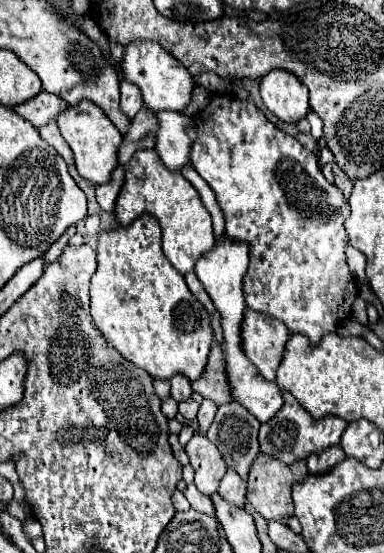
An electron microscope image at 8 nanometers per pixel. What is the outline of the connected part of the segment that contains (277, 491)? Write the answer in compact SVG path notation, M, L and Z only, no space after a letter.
M259 453L257 459L251 465L249 481L247 481L247 501L265 517L265 521L275 519L281 523L287 523L287 519L293 515L293 501L291 501L291 487L297 479L305 479L307 475L307 463L297 461L293 465L285 465L283 461Z

